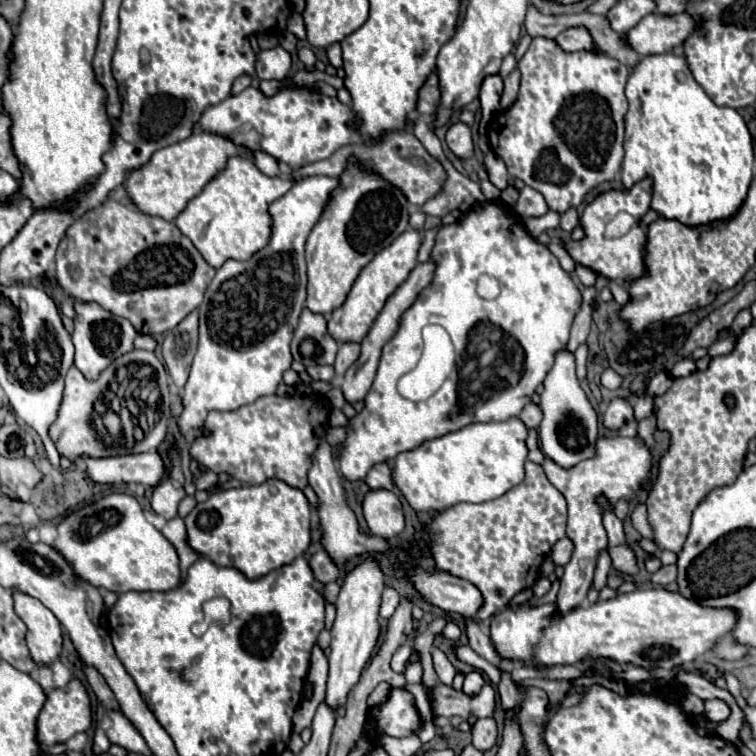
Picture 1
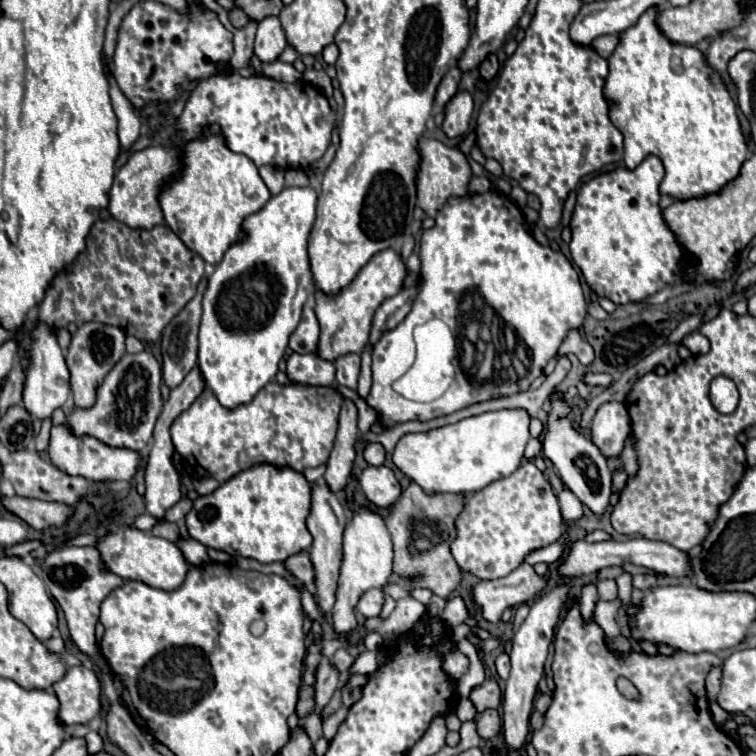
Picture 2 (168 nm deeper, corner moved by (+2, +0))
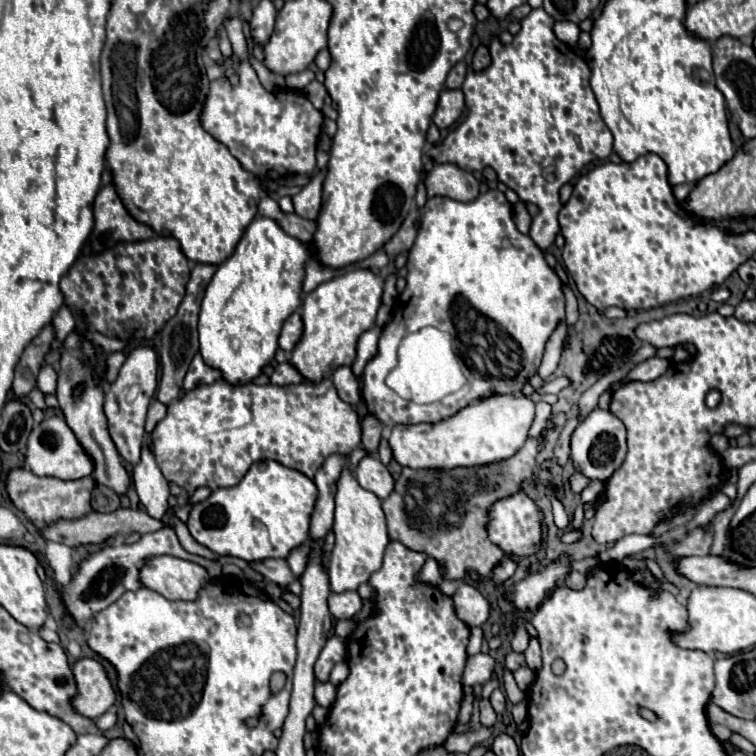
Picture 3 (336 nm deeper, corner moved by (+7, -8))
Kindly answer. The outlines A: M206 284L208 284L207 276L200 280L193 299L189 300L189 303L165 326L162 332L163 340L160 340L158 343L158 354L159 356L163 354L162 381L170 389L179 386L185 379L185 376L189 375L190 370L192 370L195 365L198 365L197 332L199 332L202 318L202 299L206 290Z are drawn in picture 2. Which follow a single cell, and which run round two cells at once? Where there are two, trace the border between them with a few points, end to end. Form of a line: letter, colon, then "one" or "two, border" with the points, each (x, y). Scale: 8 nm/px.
A: one

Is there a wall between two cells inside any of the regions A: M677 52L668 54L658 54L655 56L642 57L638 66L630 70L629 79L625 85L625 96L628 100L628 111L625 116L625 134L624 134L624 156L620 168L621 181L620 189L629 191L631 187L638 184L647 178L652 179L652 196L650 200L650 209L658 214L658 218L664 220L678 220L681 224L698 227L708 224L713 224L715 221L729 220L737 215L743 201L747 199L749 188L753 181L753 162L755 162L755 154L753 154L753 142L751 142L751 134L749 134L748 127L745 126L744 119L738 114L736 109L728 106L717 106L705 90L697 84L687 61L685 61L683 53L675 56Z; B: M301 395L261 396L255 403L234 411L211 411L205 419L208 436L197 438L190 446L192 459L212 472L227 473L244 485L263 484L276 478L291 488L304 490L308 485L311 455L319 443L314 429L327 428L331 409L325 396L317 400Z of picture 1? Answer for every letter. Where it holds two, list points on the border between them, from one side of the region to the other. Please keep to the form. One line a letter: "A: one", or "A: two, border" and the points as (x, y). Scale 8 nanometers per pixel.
A: one
B: one

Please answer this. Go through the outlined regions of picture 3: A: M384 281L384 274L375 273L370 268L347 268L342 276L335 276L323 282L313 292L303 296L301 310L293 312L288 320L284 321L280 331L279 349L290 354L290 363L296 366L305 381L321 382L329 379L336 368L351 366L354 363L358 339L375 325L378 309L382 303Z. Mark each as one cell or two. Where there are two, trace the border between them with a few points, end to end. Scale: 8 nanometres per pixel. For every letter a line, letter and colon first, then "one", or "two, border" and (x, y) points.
A: two, border (301, 309), (300, 315), (303, 329), (291, 353)

